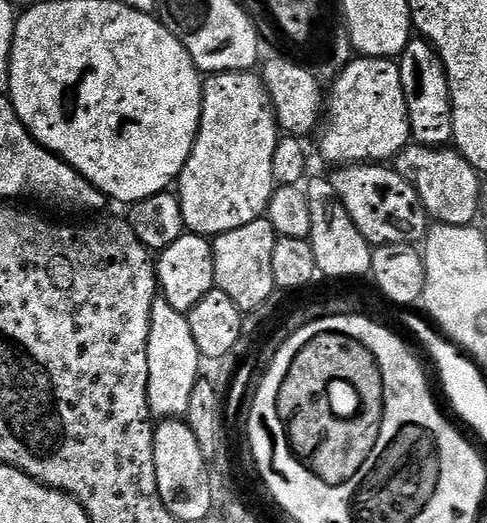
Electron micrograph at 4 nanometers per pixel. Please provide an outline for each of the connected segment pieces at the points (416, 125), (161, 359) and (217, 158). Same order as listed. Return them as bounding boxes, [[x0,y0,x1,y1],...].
[[398,38,453,148],[148,298,202,417],[178,71,282,238]]

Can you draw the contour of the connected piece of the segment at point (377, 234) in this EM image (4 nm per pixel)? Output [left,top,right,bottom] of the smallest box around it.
[330,162,430,246]

